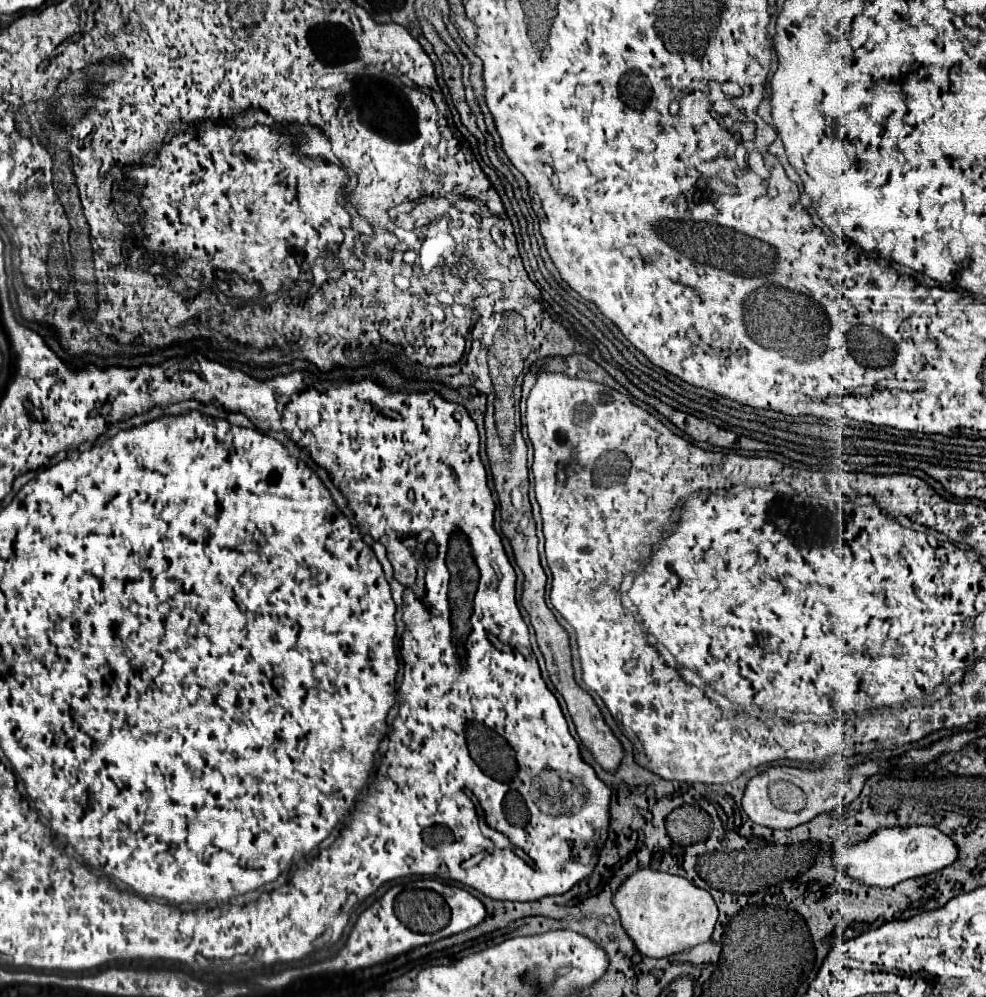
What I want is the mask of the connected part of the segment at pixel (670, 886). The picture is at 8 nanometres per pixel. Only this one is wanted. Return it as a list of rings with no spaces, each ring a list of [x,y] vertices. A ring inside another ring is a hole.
[[[652,869],[634,871],[618,887],[612,901],[626,935],[634,941],[634,947],[652,959],[670,957],[708,941],[718,919],[716,903],[706,889],[692,885],[680,875]]]

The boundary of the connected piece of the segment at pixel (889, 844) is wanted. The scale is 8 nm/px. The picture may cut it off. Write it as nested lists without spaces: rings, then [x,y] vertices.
[[[910,825],[910,827],[882,827],[876,829],[868,839],[854,845],[844,845],[834,841],[832,861],[838,873],[848,875],[850,879],[866,885],[888,889],[900,881],[928,875],[946,865],[952,865],[958,857],[958,847],[950,837],[940,833],[934,825]]]

